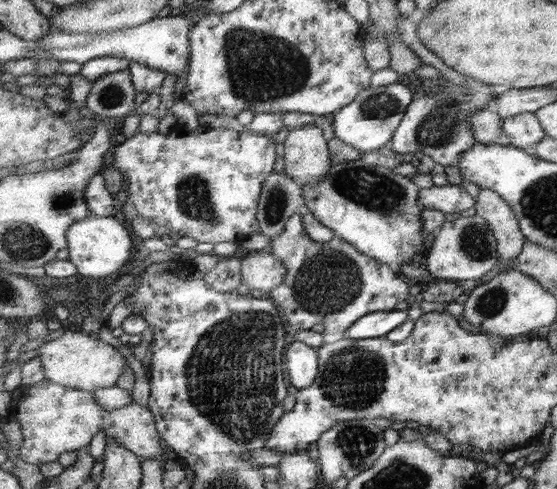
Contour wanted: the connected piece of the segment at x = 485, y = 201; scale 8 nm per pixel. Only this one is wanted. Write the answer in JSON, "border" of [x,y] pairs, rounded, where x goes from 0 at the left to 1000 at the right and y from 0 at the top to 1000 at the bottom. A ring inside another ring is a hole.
{"border":[[[860,384],[855,407],[855,436],[873,448],[892,485],[896,538],[903,554],[923,548],[916,536],[937,519],[948,489],[921,423],[905,405],[898,405],[894,395],[873,384]]]}

